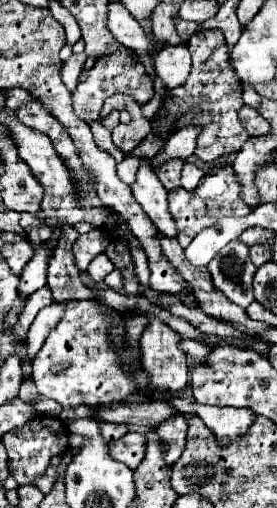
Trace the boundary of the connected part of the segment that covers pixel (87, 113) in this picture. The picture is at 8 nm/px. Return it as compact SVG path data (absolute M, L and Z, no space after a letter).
M119 49L117 53L113 55L105 55L105 57L99 57L95 61L95 65L85 71L81 77L79 77L79 85L73 93L73 109L77 113L79 119L83 121L97 121L99 120L106 128L113 130L113 128L119 123L119 118L116 113L111 113L107 118L102 119L100 116L101 105L103 101L113 95L113 93L125 93L125 95L131 95L137 103L147 103L151 97L153 97L153 79L145 73L145 67L131 59L131 53L129 49Z

